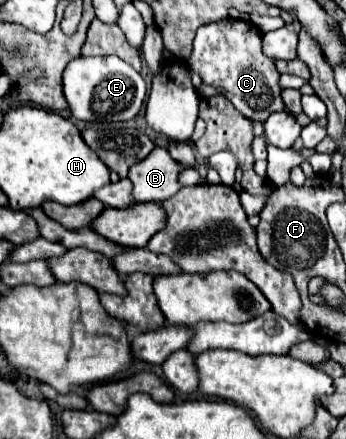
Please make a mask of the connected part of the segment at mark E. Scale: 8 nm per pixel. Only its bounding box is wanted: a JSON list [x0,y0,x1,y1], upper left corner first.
[63,57,143,121]

